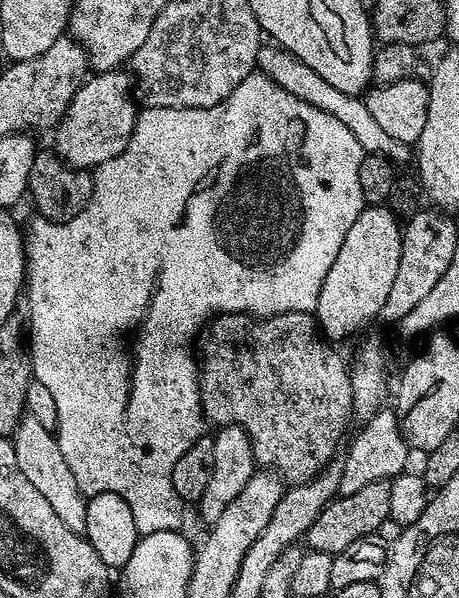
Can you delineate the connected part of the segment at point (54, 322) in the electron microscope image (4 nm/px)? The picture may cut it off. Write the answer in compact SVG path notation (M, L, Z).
M254 72L247 76L245 80L225 100L214 107L153 107L145 106L137 115L134 124L134 131L131 132L130 142L123 152L105 163L99 163L91 174L91 189L89 192L88 204L79 211L74 218L69 218L64 224L57 228L46 228L44 224L39 224L31 232L24 235L25 253L31 259L31 265L27 270L27 298L29 294L29 306L27 305L27 353L29 363L33 365L33 376L36 382L51 388L51 397L56 400L55 412L57 413L57 429L55 437L59 444L59 452L63 452L63 460L67 460L67 468L71 468L71 476L75 476L75 484L79 484L82 494L92 496L99 492L115 492L127 500L127 508L131 508L131 516L135 516L135 528L138 535L150 534L151 532L167 532L168 530L180 531L181 518L177 513L183 509L181 498L175 492L171 484L171 472L175 468L175 460L195 444L206 433L207 419L201 410L201 391L197 385L199 382L199 366L189 355L189 341L196 339L202 333L203 327L214 316L219 314L251 314L254 318L270 318L276 314L286 314L287 312L303 312L313 314L317 308L317 297L321 291L323 280L327 280L327 272L331 272L331 264L335 264L335 256L339 256L339 248L343 248L343 240L347 240L347 231L351 224L360 216L365 209L366 202L363 200L363 192L359 189L359 164L365 158L365 149L335 120L335 116L327 116L319 108L291 96L283 88L279 88L271 81L266 74Z

